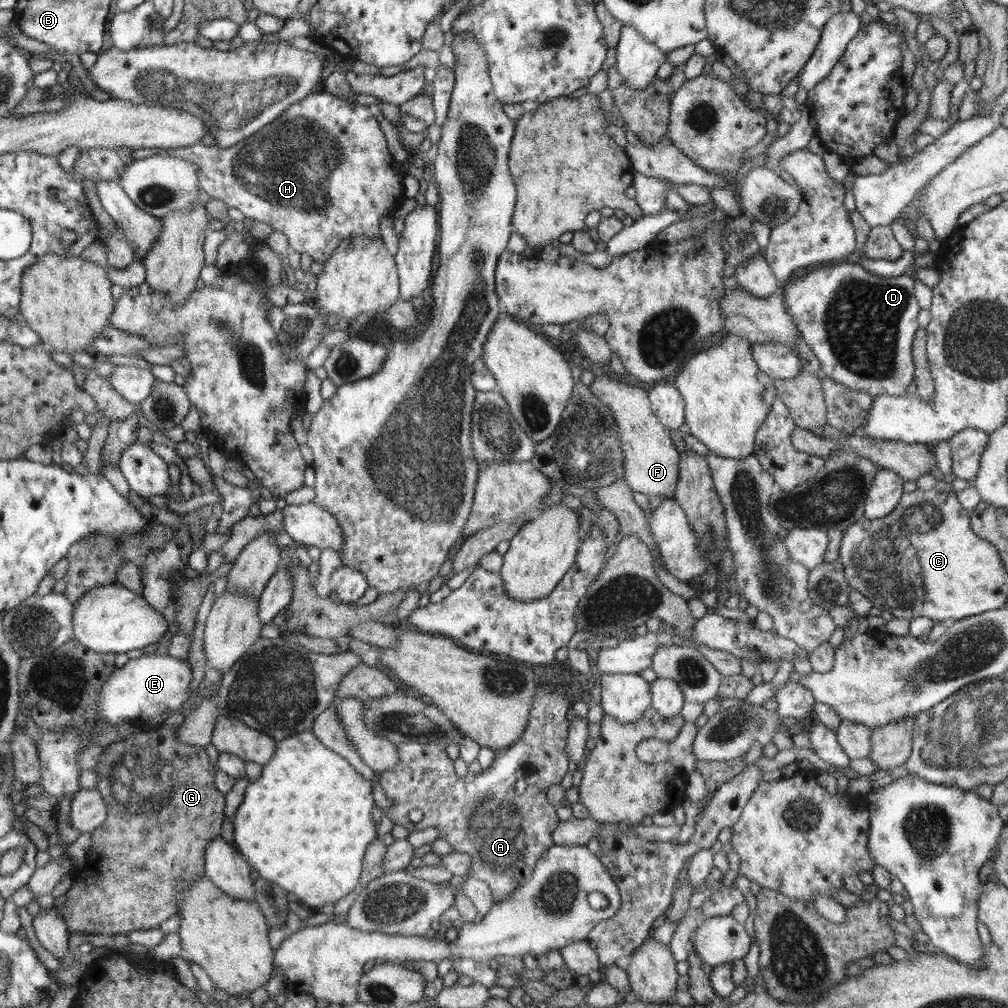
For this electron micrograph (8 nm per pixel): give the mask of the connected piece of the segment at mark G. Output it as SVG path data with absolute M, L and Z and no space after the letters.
M162 725L157 729L148 729L130 734L129 738L122 738L116 744L112 742L110 746L103 746L102 760L96 764L98 782L96 789L106 801L108 807L108 818L106 822L92 831L93 846L90 847L88 860L82 869L75 869L74 883L64 896L55 900L55 912L62 918L66 924L69 934L101 934L111 935L114 933L129 933L131 930L148 930L157 928L162 922L169 920L176 915L179 910L178 905L181 902L182 890L188 890L200 878L205 875L205 851L211 840L221 837L221 828L225 820L225 795L223 795L215 786L216 767L204 748L188 746L178 740L178 729Z

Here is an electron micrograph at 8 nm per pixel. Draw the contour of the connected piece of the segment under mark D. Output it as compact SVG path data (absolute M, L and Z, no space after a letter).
M841 262L838 265L818 267L788 284L780 285L788 313L796 319L802 340L809 344L828 378L851 392L861 391L869 396L905 396L915 380L916 366L912 344L918 330L918 312L914 275L909 272L894 277L884 277L862 268L858 263Z

